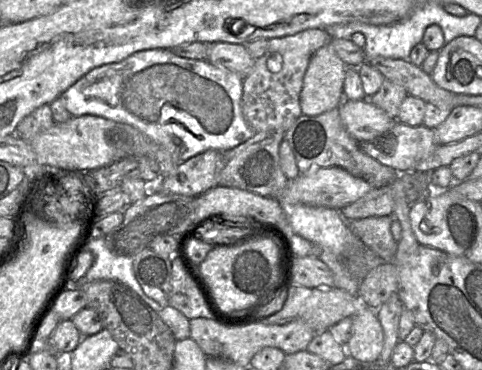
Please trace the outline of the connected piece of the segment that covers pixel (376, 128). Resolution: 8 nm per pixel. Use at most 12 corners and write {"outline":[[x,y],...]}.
{"outline":[[369,98],[343,101],[345,130],[358,142],[376,140],[396,119]]}

